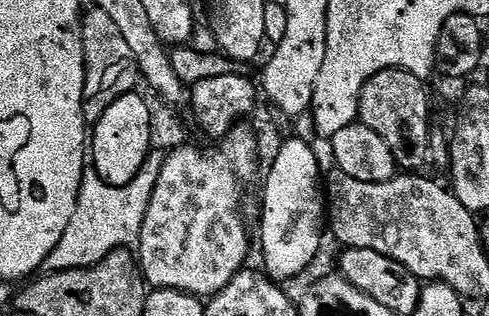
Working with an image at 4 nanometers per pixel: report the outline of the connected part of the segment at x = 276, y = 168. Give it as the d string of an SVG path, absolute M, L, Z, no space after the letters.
M286 139L274 164L267 168L265 209L261 212L261 252L265 255L264 271L274 282L286 282L303 275L321 252L321 227L324 229L327 224L327 200L323 195L321 164L312 146L308 140Z

